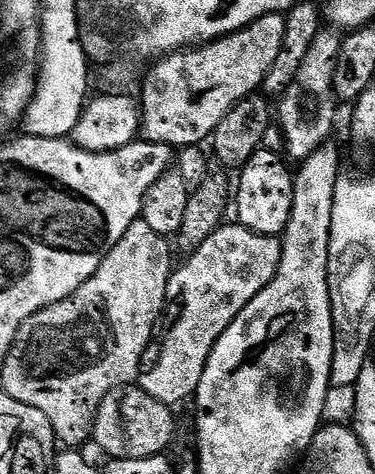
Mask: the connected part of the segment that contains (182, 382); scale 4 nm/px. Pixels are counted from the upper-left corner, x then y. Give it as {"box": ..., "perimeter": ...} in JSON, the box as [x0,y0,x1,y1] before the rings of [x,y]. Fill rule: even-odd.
{"box":[137,224,283,408],"perimeter":[[[223,224],[218,230],[215,230],[211,236],[200,247],[190,251],[187,254],[187,263],[183,267],[176,269],[173,274],[174,285],[179,285],[179,290],[183,293],[183,307],[179,310],[179,319],[171,326],[171,331],[167,334],[167,339],[163,342],[163,347],[159,350],[159,359],[155,362],[155,367],[151,371],[140,373],[137,379],[137,385],[139,389],[144,390],[149,396],[153,396],[153,400],[161,400],[166,406],[175,408],[178,407],[178,402],[183,402],[194,395],[195,390],[199,386],[199,381],[203,375],[203,369],[205,364],[209,360],[209,356],[213,352],[213,348],[217,344],[217,340],[222,334],[227,331],[229,324],[233,324],[233,320],[237,320],[237,316],[243,311],[253,300],[253,296],[257,296],[275,279],[275,273],[279,267],[279,261],[281,260],[281,252],[283,251],[280,239],[278,237],[269,234],[254,234],[252,230],[246,230],[244,226],[238,224]]]}

